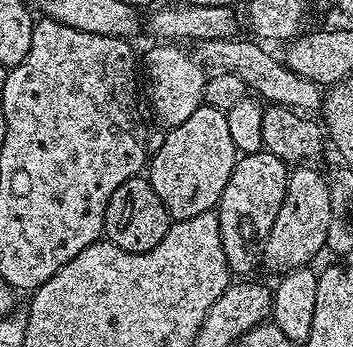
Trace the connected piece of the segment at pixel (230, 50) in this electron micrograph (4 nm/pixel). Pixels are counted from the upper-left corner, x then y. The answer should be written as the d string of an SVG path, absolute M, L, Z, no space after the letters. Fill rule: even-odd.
M242 38L199 42L196 47L197 58L215 72L227 71L240 77L240 81L244 81L251 92L259 91L254 93L261 96L267 104L289 107L299 113L314 113L321 108L324 91L319 84L312 82L308 77L300 77L291 67L286 66L279 56L277 59L276 56L269 55L262 48L265 46L261 42L253 38L250 38L251 40Z

